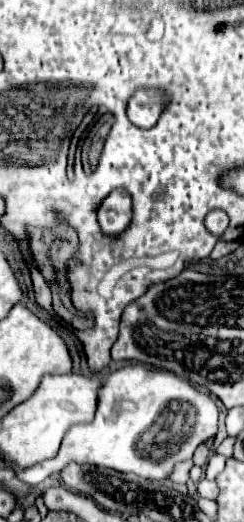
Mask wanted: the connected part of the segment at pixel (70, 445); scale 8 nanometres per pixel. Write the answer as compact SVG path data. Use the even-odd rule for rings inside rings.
M131 363L103 379L95 419L87 425L71 427L57 457L19 471L17 479L37 485L73 461L161 481L171 473L175 463L191 459L195 449L207 439L213 439L215 433L217 405L209 393L195 389L187 379L179 379L179 375L171 375L169 371Z

